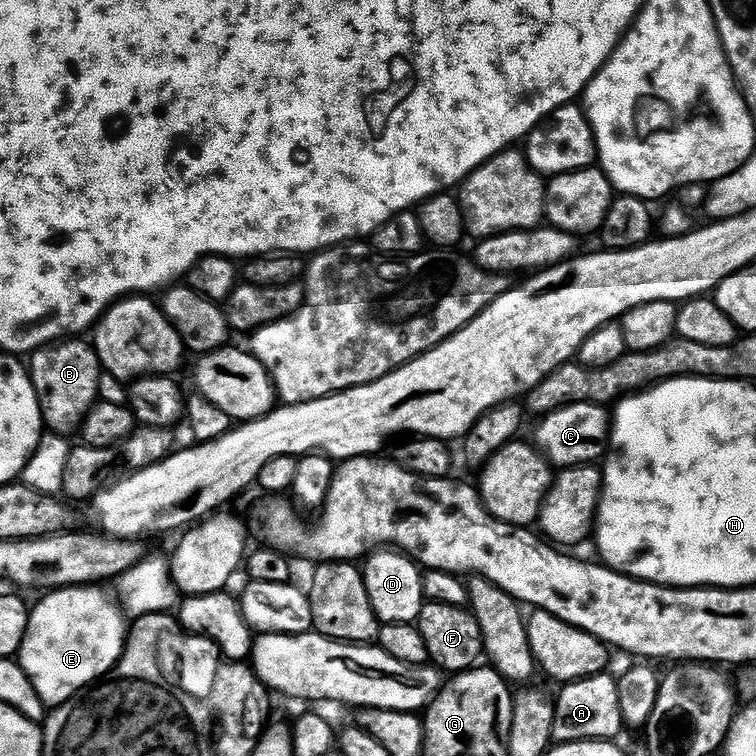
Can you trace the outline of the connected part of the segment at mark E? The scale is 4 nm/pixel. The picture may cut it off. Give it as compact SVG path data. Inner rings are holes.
M69 586L47 593L48 596L37 608L31 609L26 627L19 641L20 656L18 662L24 667L24 673L30 678L34 690L46 706L64 704L71 696L95 684L102 676L107 676L124 653L126 639L126 616L121 605L113 601L100 586Z

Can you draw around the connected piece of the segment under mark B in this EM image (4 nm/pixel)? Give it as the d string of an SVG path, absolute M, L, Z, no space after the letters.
M68 338L63 342L53 342L45 347L36 349L31 353L30 375L32 385L36 391L36 397L40 403L40 413L44 415L44 423L53 433L69 434L68 432L77 431L78 423L84 418L88 409L97 403L100 395L100 359L96 353L95 347L88 344L84 338Z

